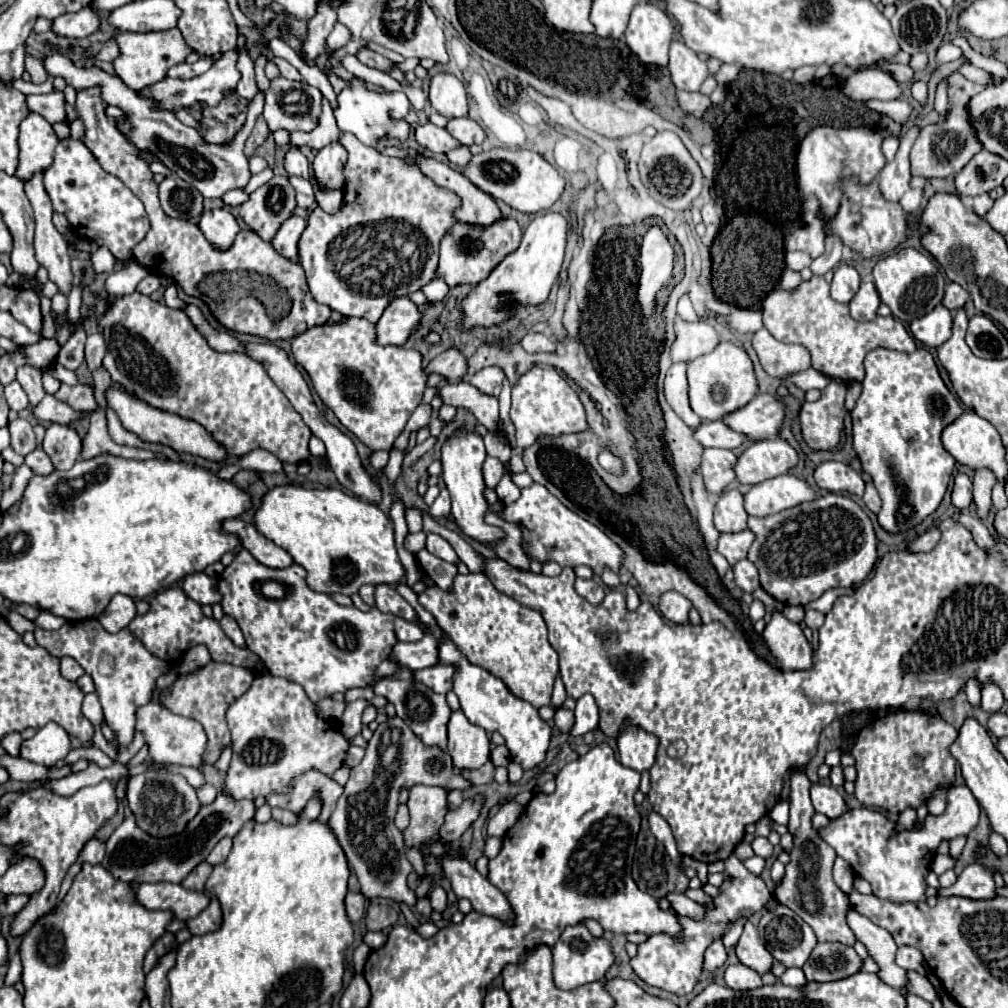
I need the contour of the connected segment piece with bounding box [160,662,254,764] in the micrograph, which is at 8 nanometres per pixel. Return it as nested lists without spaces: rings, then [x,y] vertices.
[[[208,662],[206,666],[200,666],[194,672],[188,674],[180,674],[174,684],[168,688],[166,694],[160,696],[162,706],[166,706],[170,712],[198,720],[208,736],[208,746],[202,754],[202,760],[206,764],[214,764],[222,750],[228,748],[232,744],[230,738],[230,730],[226,724],[226,710],[232,702],[236,702],[252,684],[254,674],[250,668],[242,668],[242,666],[234,666],[234,664],[220,664],[220,662]]]

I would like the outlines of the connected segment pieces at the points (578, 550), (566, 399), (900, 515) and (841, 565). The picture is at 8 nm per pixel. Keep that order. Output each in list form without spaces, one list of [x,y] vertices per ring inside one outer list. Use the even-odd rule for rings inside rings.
[[[532,484],[530,488],[522,488],[520,498],[514,504],[504,506],[502,516],[508,522],[514,522],[520,526],[522,536],[524,536],[524,550],[532,558],[540,560],[542,564],[550,562],[550,560],[558,562],[560,566],[570,566],[570,568],[586,564],[596,574],[602,574],[604,566],[612,568],[614,572],[620,570],[620,564],[624,558],[622,550],[600,528],[596,528],[588,520],[580,518],[578,514],[570,512],[542,484]]]
[[[532,366],[512,386],[510,420],[516,428],[516,446],[512,448],[512,472],[526,470],[522,452],[528,446],[532,446],[538,438],[574,434],[574,432],[584,432],[588,428],[586,410],[576,394],[576,390],[554,368],[540,368],[540,366]]]
[[[876,348],[866,356],[864,368],[866,368],[866,376],[862,380],[862,394],[854,410],[850,412],[852,444],[862,462],[862,470],[872,476],[872,482],[882,498],[882,510],[878,512],[880,526],[888,532],[904,532],[920,524],[942,502],[956,460],[944,450],[940,434],[948,424],[952,424],[962,414],[964,408],[954,398],[954,394],[946,388],[934,358],[926,348],[918,348],[912,354]],[[900,484],[906,486],[906,496],[900,494]]]
[[[826,494],[764,518],[748,516],[748,528],[756,534],[748,560],[758,564],[762,588],[786,606],[804,606],[838,586],[860,586],[878,560],[872,520],[844,494]]]

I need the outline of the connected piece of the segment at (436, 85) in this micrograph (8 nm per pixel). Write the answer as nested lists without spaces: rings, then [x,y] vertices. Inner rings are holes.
[[[436,74],[430,84],[430,104],[446,118],[468,114],[468,96],[464,84],[452,74]]]

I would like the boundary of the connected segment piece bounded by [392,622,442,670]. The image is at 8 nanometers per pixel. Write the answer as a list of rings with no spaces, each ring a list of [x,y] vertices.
[[[434,622],[434,628],[430,628],[428,634],[424,634],[424,638],[420,642],[414,642],[414,644],[398,642],[392,648],[392,656],[400,664],[404,664],[412,670],[430,668],[430,666],[436,666],[440,662],[440,656],[438,656],[440,642],[442,642],[442,630]]]

